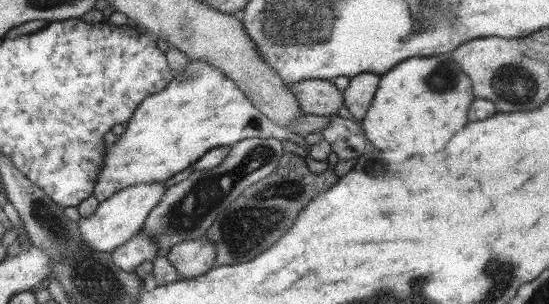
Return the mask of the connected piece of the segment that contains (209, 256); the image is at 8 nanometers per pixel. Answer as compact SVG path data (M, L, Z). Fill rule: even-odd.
M200 236L190 241L182 241L171 247L166 256L176 267L182 279L200 277L214 267L217 256L216 244Z

